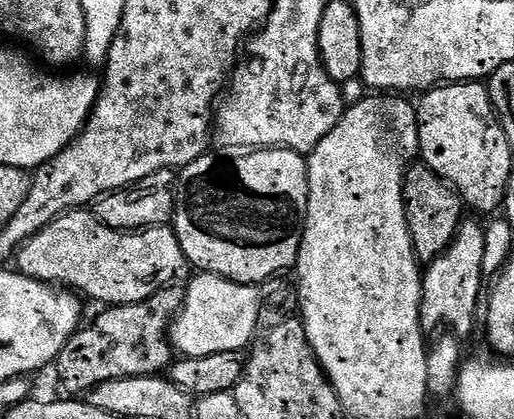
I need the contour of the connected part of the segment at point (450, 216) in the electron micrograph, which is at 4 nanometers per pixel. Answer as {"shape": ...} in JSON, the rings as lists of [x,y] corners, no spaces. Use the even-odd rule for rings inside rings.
{"shape":[[[414,162],[405,171],[403,198],[413,253],[422,265],[427,266],[432,260],[438,260],[453,240],[463,219],[463,201],[447,181],[439,178],[439,174],[435,174],[435,170],[431,170],[423,162]]]}

